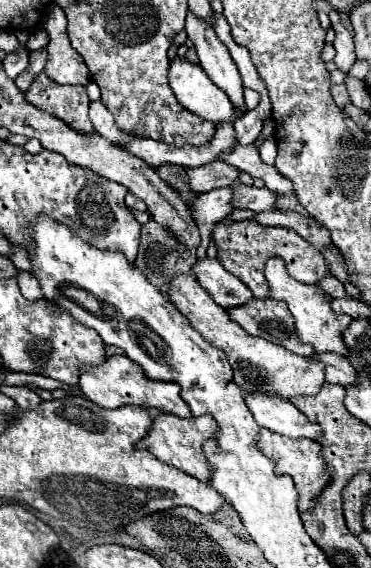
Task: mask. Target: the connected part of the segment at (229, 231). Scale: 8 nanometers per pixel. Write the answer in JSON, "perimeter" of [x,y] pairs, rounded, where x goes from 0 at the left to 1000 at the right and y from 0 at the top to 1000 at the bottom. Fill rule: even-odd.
{"perimeter":[[[604,382],[598,389],[582,393],[566,424],[588,435],[582,456],[598,463],[609,477],[636,484],[690,526],[722,526],[728,509],[712,491],[712,467],[728,452],[760,452],[776,467],[776,481],[814,498],[857,498],[863,488],[884,488],[889,474],[873,460],[873,449],[857,438],[841,438],[830,424],[819,424],[798,407],[771,403],[771,400],[717,400],[701,396],[690,386],[674,389],[625,389]]]}

